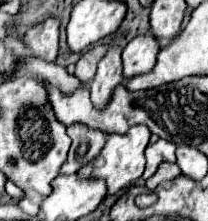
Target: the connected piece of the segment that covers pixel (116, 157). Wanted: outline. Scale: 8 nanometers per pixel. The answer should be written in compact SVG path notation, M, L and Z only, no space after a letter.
M134 125L130 127L130 131L126 135L108 135L108 141L102 149L102 153L98 155L98 159L94 159L94 163L88 163L86 167L82 167L76 175L80 179L102 179L106 181L108 187L108 195L118 193L120 189L130 187L138 177L142 177L144 173L144 149L148 145L150 139L150 131L144 125Z

